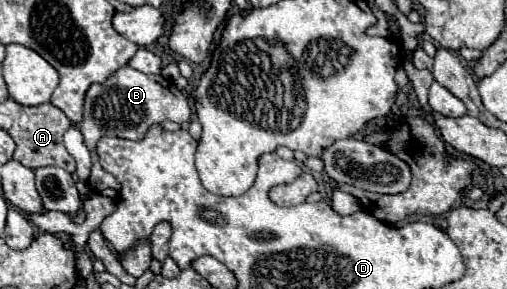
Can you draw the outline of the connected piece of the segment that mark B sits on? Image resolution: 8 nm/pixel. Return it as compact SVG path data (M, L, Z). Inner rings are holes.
M123 66L113 76L109 76L105 84L93 84L87 90L85 112L83 112L83 122L81 122L85 146L91 150L91 158L93 158L93 170L89 176L91 190L95 192L101 192L105 188L121 190L119 180L113 174L105 172L99 164L99 156L95 152L95 144L99 138L117 136L117 138L141 140L145 138L147 130L153 124L161 124L165 120L183 124L183 122L189 122L189 118L191 118L191 108L187 104L187 98L173 84L165 84L161 76L143 74L131 66Z

